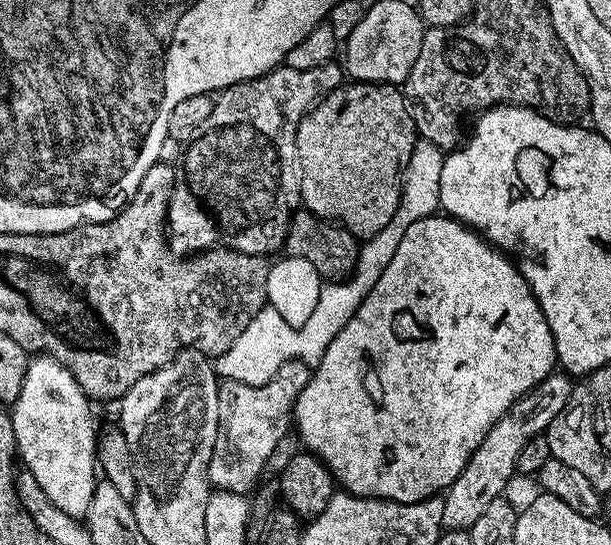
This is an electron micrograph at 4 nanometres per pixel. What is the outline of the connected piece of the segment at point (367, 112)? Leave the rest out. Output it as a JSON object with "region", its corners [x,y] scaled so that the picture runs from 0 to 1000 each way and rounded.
{"region":[[[570,149],[525,182],[493,218],[484,239],[484,279],[496,338],[491,369],[512,394],[548,406],[584,435],[615,431],[632,413],[655,374],[655,323],[682,259],[681,226],[660,165],[640,152]]]}

